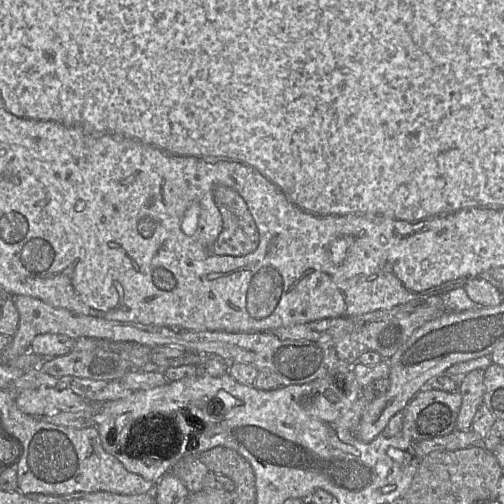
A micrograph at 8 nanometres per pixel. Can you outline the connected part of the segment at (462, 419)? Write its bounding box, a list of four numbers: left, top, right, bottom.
[456,369,484,431]

